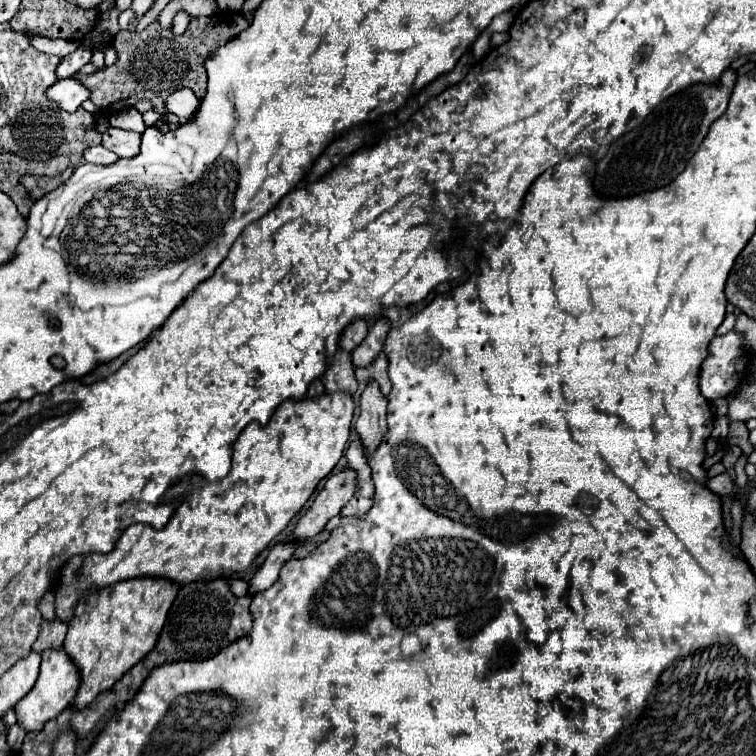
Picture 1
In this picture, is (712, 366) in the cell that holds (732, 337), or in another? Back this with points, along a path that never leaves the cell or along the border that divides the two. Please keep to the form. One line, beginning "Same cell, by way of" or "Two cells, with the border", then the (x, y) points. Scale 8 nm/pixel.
Same cell, by way of (718, 360), (712, 365)

